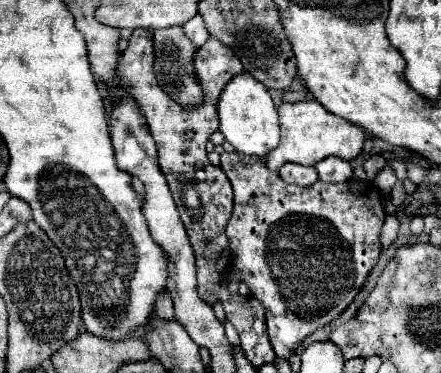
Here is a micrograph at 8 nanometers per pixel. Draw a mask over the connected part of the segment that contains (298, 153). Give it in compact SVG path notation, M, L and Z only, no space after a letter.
M304 100L296 104L280 104L280 144L266 156L266 168L278 170L286 162L296 162L302 166L314 166L326 156L338 156L342 160L354 160L364 146L364 130L348 120L324 110L316 100Z

